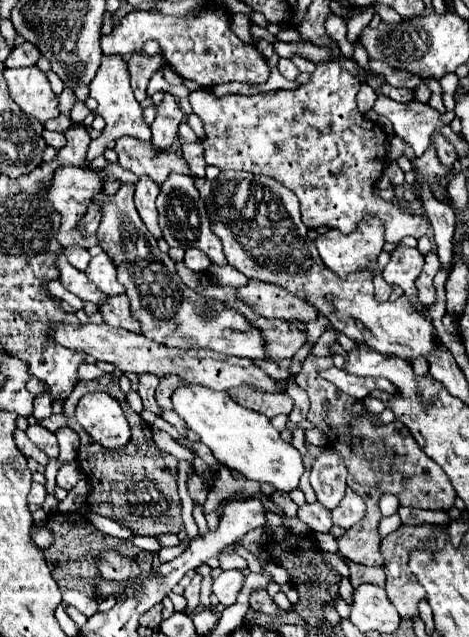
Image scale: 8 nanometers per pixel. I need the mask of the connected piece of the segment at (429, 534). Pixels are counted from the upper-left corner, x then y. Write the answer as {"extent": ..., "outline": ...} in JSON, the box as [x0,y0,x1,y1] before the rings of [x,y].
{"extent":[381,523,445,619],"outline":[[[425,523],[421,527],[399,527],[397,531],[393,531],[391,535],[387,535],[381,541],[381,555],[385,559],[383,569],[385,569],[385,575],[387,575],[385,591],[387,591],[389,601],[395,605],[397,613],[401,615],[401,619],[415,619],[419,615],[419,601],[425,597],[425,591],[423,591],[421,583],[417,581],[417,577],[407,567],[409,551],[411,549],[421,549],[421,547],[429,547],[431,551],[435,551],[437,547],[443,547],[443,543],[445,543],[443,531],[439,527],[433,529],[433,525],[429,525],[429,523]]]}

